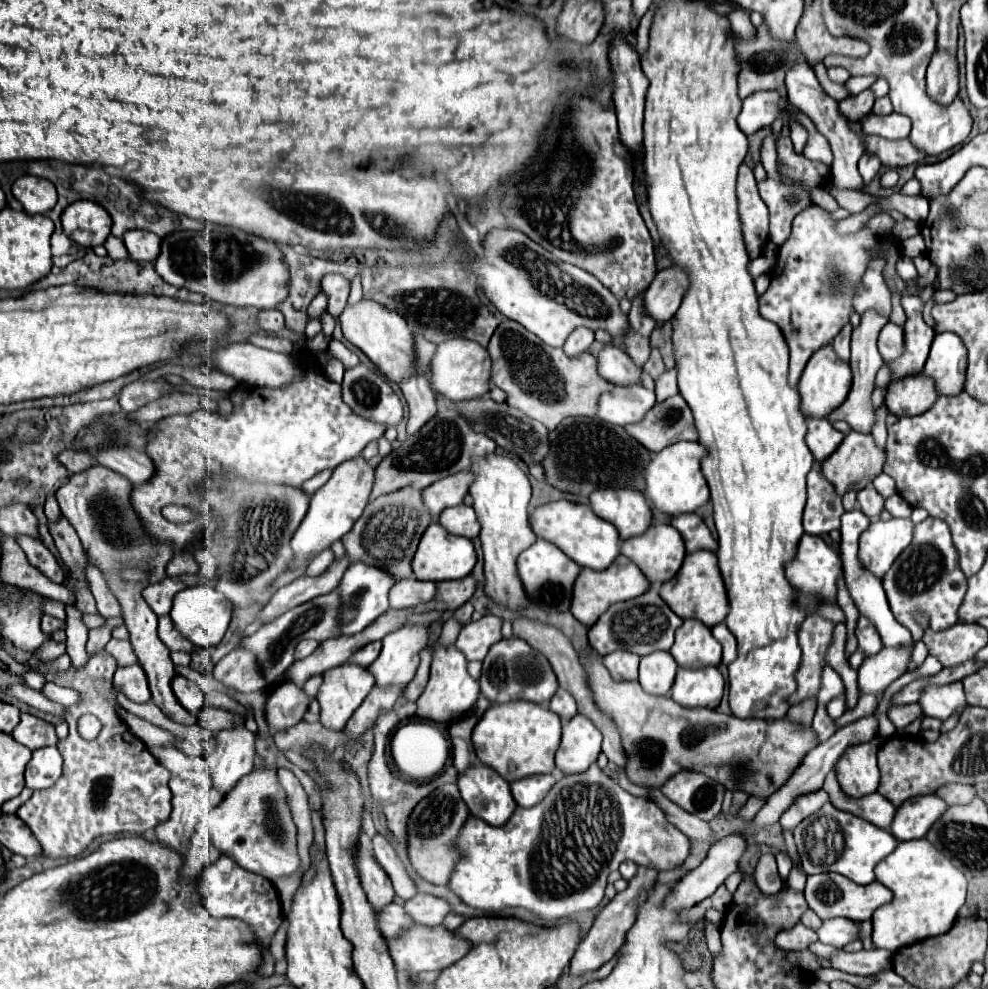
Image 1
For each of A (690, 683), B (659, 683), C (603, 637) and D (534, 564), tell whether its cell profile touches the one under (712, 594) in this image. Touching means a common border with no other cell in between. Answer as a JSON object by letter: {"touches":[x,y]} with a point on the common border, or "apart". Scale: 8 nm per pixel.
{"A":"apart","B":"apart","C":{"touches":[668,605]},"D":"apart"}

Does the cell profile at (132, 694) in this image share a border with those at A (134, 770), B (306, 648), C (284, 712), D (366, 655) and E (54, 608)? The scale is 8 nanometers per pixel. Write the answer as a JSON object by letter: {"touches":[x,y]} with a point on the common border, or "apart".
{"A":{"touches":[113,678]},"B":"apart","C":"apart","D":"apart","E":"apart"}

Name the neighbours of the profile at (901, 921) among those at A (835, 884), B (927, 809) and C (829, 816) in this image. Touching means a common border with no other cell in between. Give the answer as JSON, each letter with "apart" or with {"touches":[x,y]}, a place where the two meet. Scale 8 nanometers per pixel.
{"A":{"touches":[885,902]},"B":{"touches":[911,840]},"C":{"touches":[882,859]}}

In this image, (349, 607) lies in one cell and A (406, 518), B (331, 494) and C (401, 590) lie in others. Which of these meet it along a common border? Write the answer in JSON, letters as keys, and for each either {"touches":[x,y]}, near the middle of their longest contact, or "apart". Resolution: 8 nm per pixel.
{"A":{"touches":[376,566]},"B":"apart","C":{"touches":[388,593]}}

